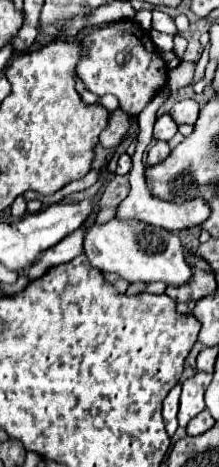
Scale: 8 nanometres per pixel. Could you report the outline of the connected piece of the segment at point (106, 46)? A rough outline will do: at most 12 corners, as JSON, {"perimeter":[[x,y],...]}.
{"perimeter":[[134,21],[90,29],[86,89],[140,113],[168,69]]}

